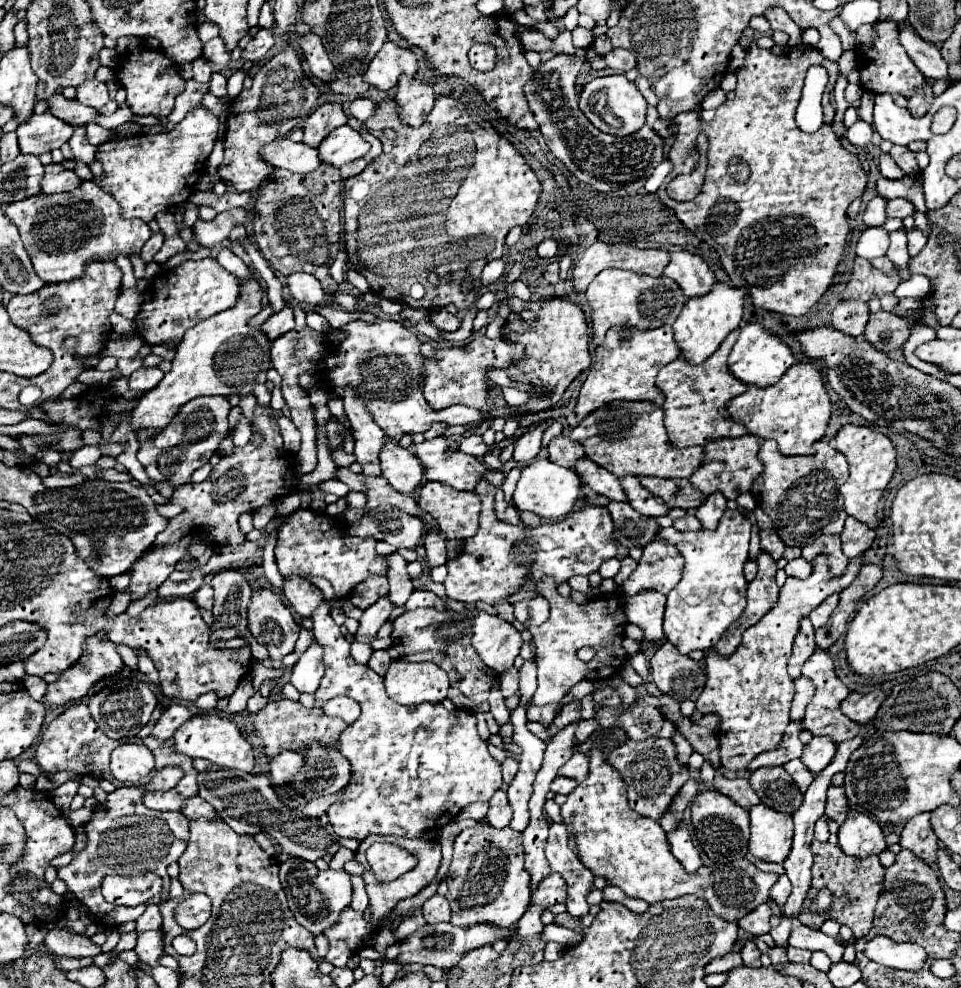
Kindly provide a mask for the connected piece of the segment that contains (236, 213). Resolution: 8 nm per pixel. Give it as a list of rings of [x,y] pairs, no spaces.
[[[228,209],[224,213],[218,213],[212,221],[196,221],[194,223],[194,237],[200,245],[204,247],[218,247],[220,243],[224,243],[224,239],[228,239],[230,231],[238,225],[244,225],[248,219],[248,211],[246,209]]]

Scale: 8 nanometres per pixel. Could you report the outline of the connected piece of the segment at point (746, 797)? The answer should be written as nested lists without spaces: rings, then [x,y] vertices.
[[[716,767],[716,777],[714,777],[714,787],[716,791],[728,795],[730,799],[734,799],[740,807],[744,809],[750,809],[752,805],[756,805],[760,799],[758,795],[754,793],[754,789],[750,787],[750,781],[748,779],[734,779],[734,781],[728,781],[722,773],[722,767]]]

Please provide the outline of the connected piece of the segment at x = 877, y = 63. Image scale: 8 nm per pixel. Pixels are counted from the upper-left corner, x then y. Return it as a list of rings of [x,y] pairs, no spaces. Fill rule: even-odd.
[[[880,21],[876,25],[878,39],[870,51],[858,51],[856,63],[862,77],[862,87],[872,93],[892,93],[902,97],[912,97],[926,83],[924,75],[912,63],[904,47],[898,43],[898,25],[894,21]]]

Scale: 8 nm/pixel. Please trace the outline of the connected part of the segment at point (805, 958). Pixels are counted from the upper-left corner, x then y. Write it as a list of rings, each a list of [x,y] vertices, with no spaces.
[[[788,947],[788,961],[790,963],[808,963],[810,961],[810,951],[808,949],[796,949],[796,947]]]

